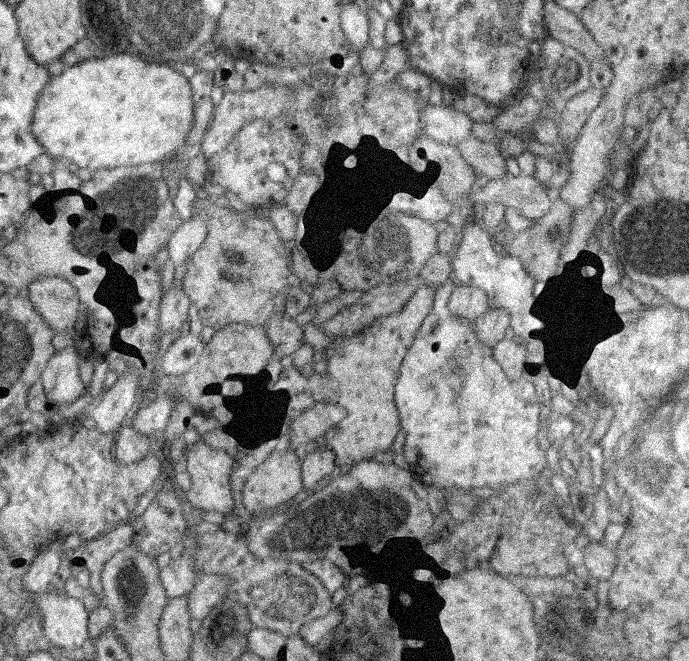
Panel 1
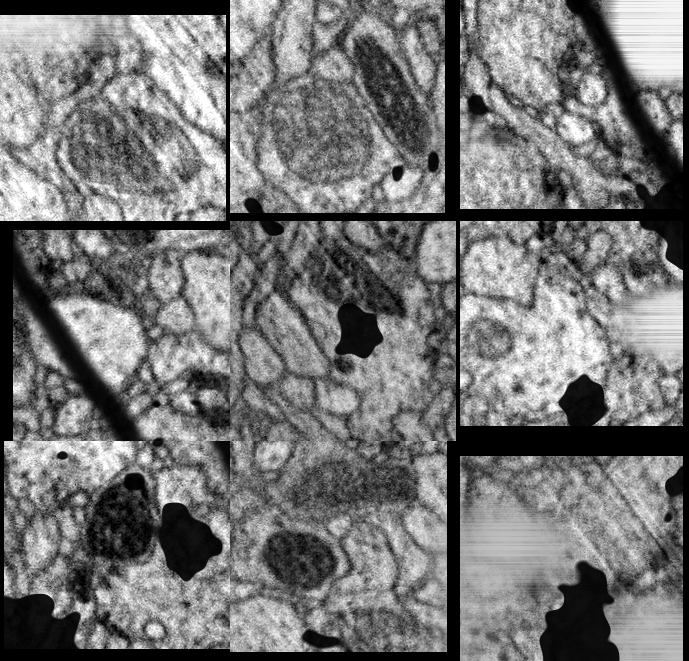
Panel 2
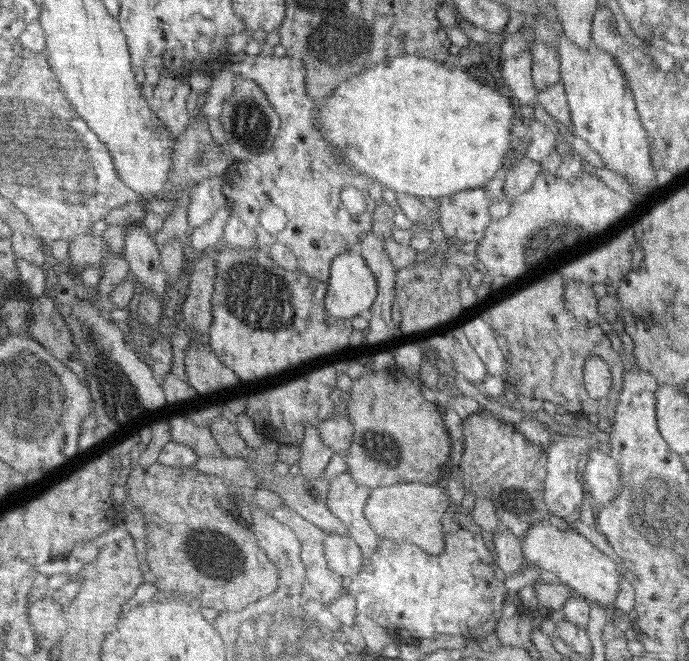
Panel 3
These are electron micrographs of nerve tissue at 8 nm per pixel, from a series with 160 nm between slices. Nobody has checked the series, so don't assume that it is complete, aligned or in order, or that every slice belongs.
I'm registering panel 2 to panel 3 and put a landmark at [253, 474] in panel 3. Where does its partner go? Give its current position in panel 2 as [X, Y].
[344, 476]

